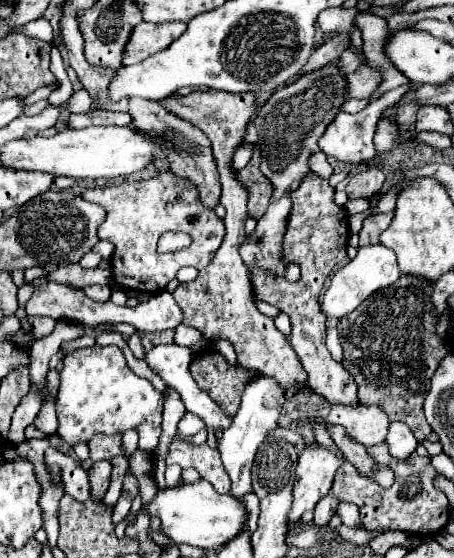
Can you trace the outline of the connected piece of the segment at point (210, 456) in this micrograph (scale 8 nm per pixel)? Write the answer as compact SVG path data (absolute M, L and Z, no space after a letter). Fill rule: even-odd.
M173 441L165 455L165 465L173 465L173 463L181 465L183 469L185 467L197 469L199 475L205 481L209 481L213 489L217 489L219 493L229 493L231 489L231 481L227 477L227 471L221 465L219 453L207 443L193 445L185 441Z

